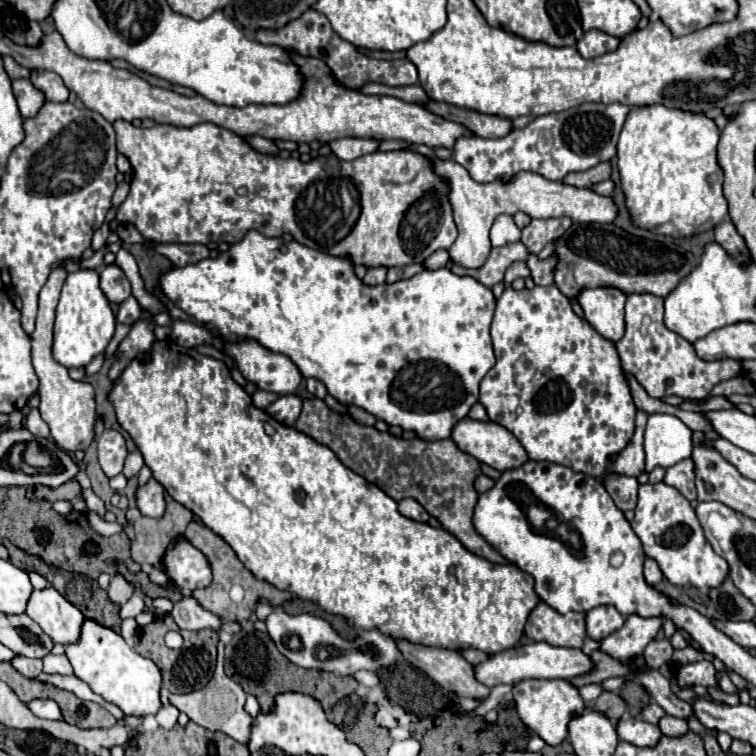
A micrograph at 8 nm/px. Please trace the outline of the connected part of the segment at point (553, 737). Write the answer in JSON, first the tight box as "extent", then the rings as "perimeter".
{"extent":[513,679,585,747],"perimeter":[[[527,679],[513,687],[513,699],[525,727],[551,747],[557,747],[567,739],[569,721],[585,711],[585,703],[579,691],[565,679]]]}

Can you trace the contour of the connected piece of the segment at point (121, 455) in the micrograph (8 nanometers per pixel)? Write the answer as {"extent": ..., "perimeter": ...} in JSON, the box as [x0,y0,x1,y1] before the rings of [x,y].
{"extent":[97,429,127,477],"perimeter":[[[105,429],[101,437],[97,439],[97,451],[99,451],[99,465],[105,471],[107,477],[115,477],[123,471],[123,463],[127,457],[125,439],[115,429]]]}

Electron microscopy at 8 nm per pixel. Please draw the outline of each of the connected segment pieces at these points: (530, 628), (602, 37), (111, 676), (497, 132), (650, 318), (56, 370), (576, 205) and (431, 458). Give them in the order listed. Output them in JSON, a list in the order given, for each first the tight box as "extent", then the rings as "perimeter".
[{"extent":[525,603,585,647],"perimeter":[[[539,603],[527,619],[525,635],[533,641],[545,641],[555,647],[581,647],[585,639],[583,613],[557,613],[545,603]]]},{"extent":[577,31,621,59],"perimeter":[[[587,31],[583,35],[583,39],[577,43],[577,51],[585,59],[593,59],[593,57],[615,51],[619,47],[619,43],[621,43],[621,37],[613,37],[603,31]]]},{"extent":[65,619,161,717],"perimeter":[[[87,619],[83,623],[79,643],[67,645],[65,655],[73,665],[75,677],[87,683],[89,689],[101,695],[107,703],[117,705],[125,715],[147,717],[157,715],[157,711],[161,709],[161,671],[151,659],[145,659],[137,651],[133,651],[119,633]]]},{"extent":[427,101,513,137],"perimeter":[[[431,101],[427,109],[443,119],[455,121],[465,125],[469,131],[473,131],[479,137],[503,137],[513,131],[513,123],[509,119],[499,119],[499,115],[479,115],[479,111],[467,111],[455,105],[447,103],[435,103]]]},{"extent":[615,293,741,399],"perimeter":[[[633,293],[627,295],[625,305],[625,335],[615,345],[621,367],[631,373],[651,397],[667,397],[667,395],[679,395],[683,399],[703,399],[711,393],[711,389],[741,373],[739,361],[723,359],[723,361],[703,361],[695,355],[693,345],[683,339],[681,335],[675,335],[663,325],[663,299],[649,295],[649,293]]]},{"extent":[31,269,95,453],"perimeter":[[[53,269],[45,287],[39,293],[39,313],[37,313],[37,323],[35,323],[35,331],[31,333],[31,359],[33,359],[33,369],[39,377],[39,411],[43,421],[49,425],[51,429],[51,437],[55,439],[55,443],[67,451],[67,453],[75,453],[77,449],[87,449],[89,443],[93,441],[95,433],[93,433],[93,425],[95,425],[95,399],[93,399],[93,387],[85,381],[73,381],[67,373],[67,367],[63,367],[61,363],[57,363],[51,355],[51,347],[53,347],[53,323],[55,323],[55,307],[59,301],[59,293],[57,291],[57,277],[63,281],[65,279],[65,269]]]},{"extent":[431,157,615,269],"perimeter":[[[431,157],[431,167],[435,175],[439,175],[449,187],[449,199],[453,207],[453,219],[459,231],[457,241],[449,249],[449,257],[455,265],[475,269],[487,261],[491,251],[489,229],[497,215],[507,213],[515,215],[517,211],[527,213],[533,219],[549,219],[549,217],[571,217],[573,223],[611,223],[615,219],[615,205],[611,197],[601,197],[589,189],[579,189],[565,185],[561,181],[549,181],[537,173],[521,171],[513,175],[509,181],[495,179],[491,183],[477,183],[469,177],[467,169],[453,159]]]},{"extent":[295,399,509,563],"perimeter":[[[321,399],[303,401],[303,411],[295,423],[295,429],[329,447],[343,465],[383,489],[391,499],[401,501],[405,497],[411,497],[419,501],[425,511],[437,517],[443,529],[453,533],[471,553],[485,557],[491,563],[509,563],[475,531],[473,521],[469,521],[469,515],[473,515],[479,497],[473,489],[473,481],[481,473],[481,469],[479,461],[463,453],[451,439],[423,441],[393,437],[391,433],[379,433],[375,427],[361,425],[349,415],[331,411]]]}]

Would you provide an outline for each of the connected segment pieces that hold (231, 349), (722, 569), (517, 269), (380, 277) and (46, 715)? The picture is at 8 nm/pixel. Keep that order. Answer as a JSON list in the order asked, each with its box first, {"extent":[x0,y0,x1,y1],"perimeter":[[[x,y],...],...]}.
[{"extent":[225,341,303,395],"perimeter":[[[257,341],[225,343],[225,353],[231,355],[243,377],[257,385],[257,389],[277,395],[295,393],[303,381],[301,371],[287,359],[287,355],[273,353]]]},{"extent":[631,483,729,587],"perimeter":[[[665,483],[641,485],[639,503],[635,507],[635,519],[631,521],[633,531],[643,543],[645,555],[655,559],[673,585],[693,585],[693,587],[719,587],[725,577],[729,577],[729,567],[723,557],[719,557],[707,543],[703,529],[695,517],[689,501]]]},{"extent":[503,263,529,289],"perimeter":[[[513,263],[509,269],[507,269],[507,273],[505,273],[505,279],[503,279],[503,283],[505,283],[505,289],[515,281],[515,279],[527,279],[529,277],[529,269],[527,269],[527,265],[525,263]]]},{"extent":[361,267,387,285],"perimeter":[[[373,267],[373,269],[367,269],[367,273],[365,273],[365,277],[361,281],[367,283],[367,285],[381,285],[385,281],[385,277],[387,277],[385,267]]]},{"extent":[29,701,63,721],"perimeter":[[[31,701],[29,703],[29,709],[37,717],[43,717],[43,719],[51,719],[51,721],[61,721],[63,719],[59,707],[53,701]]]}]

